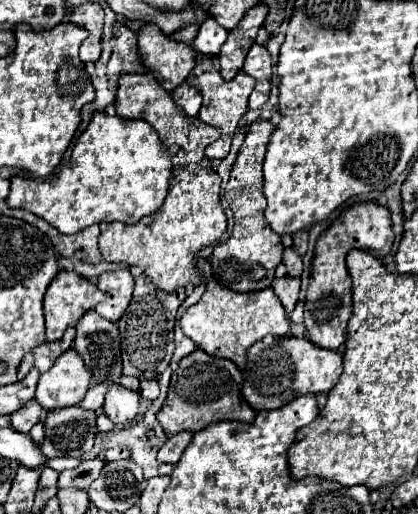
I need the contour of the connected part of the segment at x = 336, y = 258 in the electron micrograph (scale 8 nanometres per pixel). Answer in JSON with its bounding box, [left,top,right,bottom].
[305,203,393,349]

